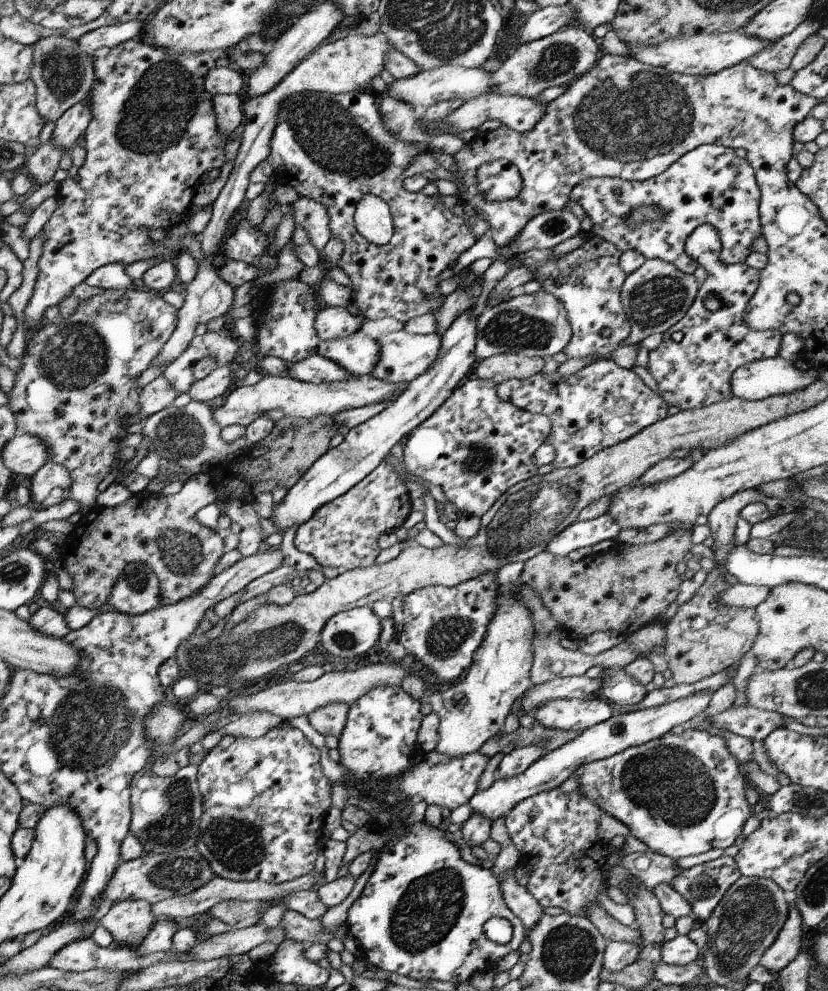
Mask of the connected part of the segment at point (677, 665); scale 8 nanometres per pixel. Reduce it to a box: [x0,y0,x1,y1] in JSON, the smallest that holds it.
[663,567,759,685]

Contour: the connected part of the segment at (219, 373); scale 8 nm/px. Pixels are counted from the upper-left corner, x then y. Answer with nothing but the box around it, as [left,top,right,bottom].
[186,365,235,402]

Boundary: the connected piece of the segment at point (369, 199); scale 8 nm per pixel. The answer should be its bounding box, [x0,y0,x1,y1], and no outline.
[353,194,392,245]

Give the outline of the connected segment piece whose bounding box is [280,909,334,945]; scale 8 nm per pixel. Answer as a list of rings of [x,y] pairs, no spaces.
[[[285,910],[281,916],[281,928],[285,930],[284,939],[295,942],[322,943],[323,945],[334,937],[321,930],[318,919],[308,920],[293,910]]]

